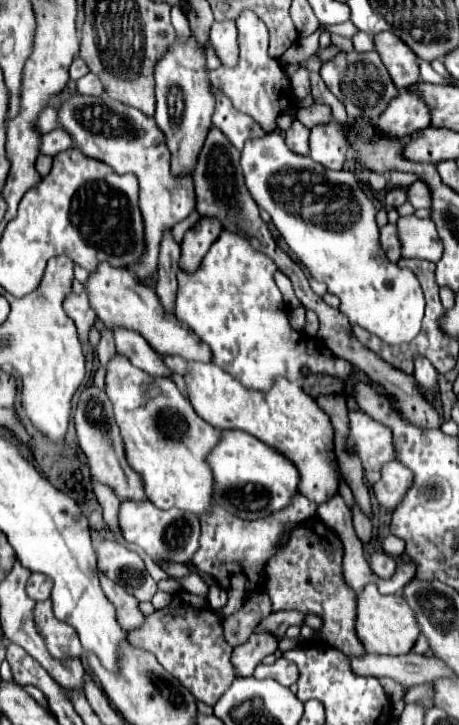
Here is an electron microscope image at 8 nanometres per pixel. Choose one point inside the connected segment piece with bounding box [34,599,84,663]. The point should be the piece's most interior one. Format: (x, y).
(62, 643)

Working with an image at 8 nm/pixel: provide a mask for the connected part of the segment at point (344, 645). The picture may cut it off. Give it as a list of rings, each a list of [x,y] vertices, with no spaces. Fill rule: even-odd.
[[[318,517],[296,525],[292,529],[288,545],[280,549],[266,565],[266,575],[270,575],[272,611],[296,609],[302,613],[314,613],[322,617],[326,625],[324,629],[320,629],[322,641],[334,645],[346,655],[360,655],[364,653],[364,647],[354,633],[356,593],[352,587],[348,587],[342,575],[342,557],[342,541]]]

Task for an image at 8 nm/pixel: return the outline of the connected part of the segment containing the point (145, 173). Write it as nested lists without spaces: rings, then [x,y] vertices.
[[[74,95],[58,107],[58,127],[62,127],[70,137],[76,149],[80,149],[86,157],[104,161],[116,173],[134,173],[140,185],[138,191],[138,207],[142,211],[144,221],[144,241],[146,249],[142,261],[132,265],[132,271],[138,279],[152,279],[156,275],[160,241],[166,229],[180,223],[188,213],[194,211],[194,185],[190,177],[176,179],[170,173],[170,151],[166,149],[164,137],[156,127],[154,119],[142,115],[142,111],[134,107],[126,107],[120,101],[110,97],[90,97],[90,95]]]

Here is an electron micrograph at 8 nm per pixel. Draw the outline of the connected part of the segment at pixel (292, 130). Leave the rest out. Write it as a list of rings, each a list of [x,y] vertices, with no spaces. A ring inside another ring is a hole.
[[[298,119],[292,121],[292,125],[286,129],[284,137],[286,137],[286,145],[300,155],[308,155],[308,133],[310,129],[304,127]]]

